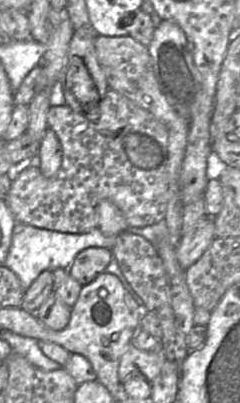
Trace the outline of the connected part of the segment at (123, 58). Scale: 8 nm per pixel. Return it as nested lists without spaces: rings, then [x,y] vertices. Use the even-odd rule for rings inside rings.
[[[96,36],[95,48],[109,88],[124,95],[139,107],[150,112],[156,119],[170,125],[178,114],[168,103],[155,77],[148,48],[131,36]]]

